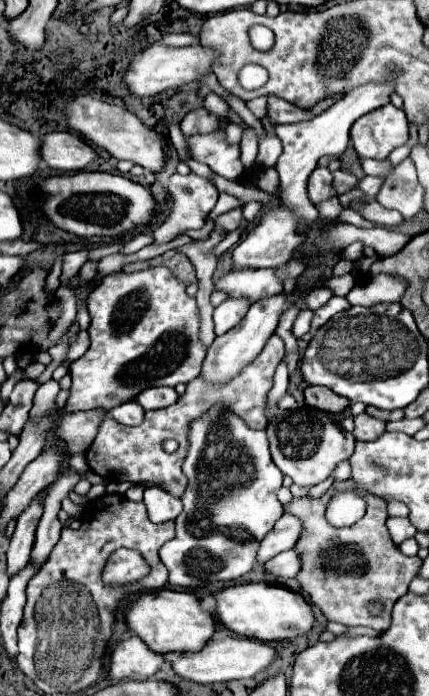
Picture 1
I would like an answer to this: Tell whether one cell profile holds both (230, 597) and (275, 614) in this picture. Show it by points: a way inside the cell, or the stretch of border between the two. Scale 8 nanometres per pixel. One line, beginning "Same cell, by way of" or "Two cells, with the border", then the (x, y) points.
Same cell, by way of (253, 608)

